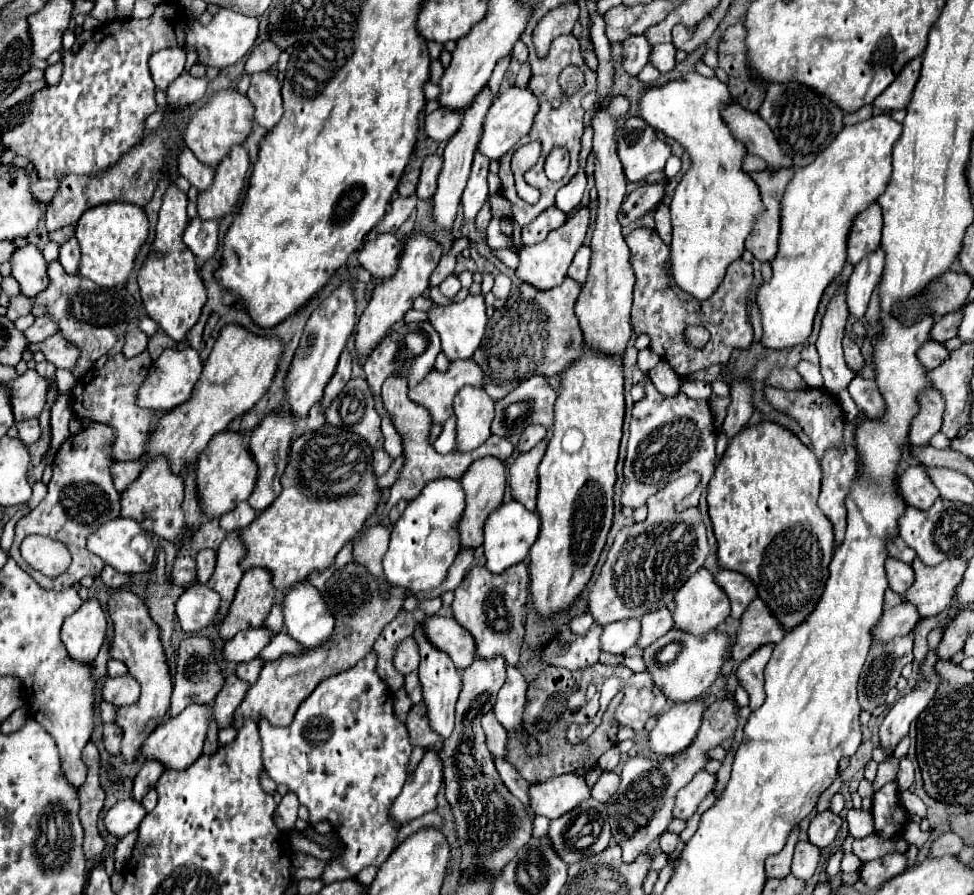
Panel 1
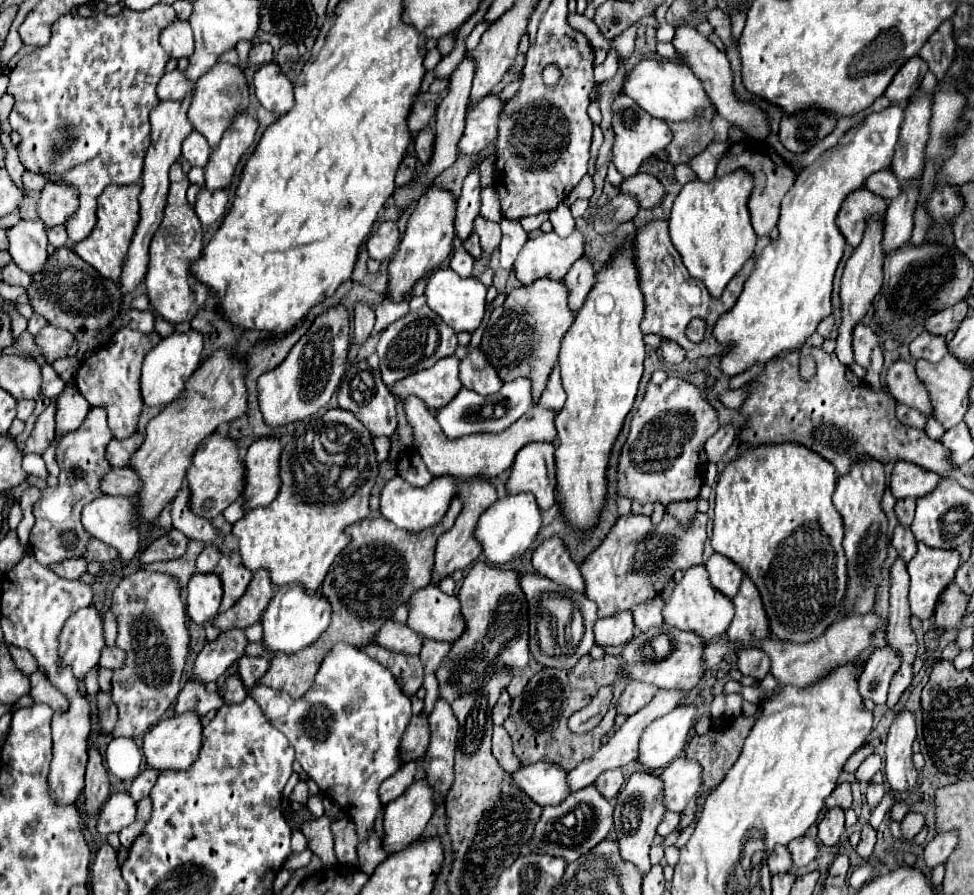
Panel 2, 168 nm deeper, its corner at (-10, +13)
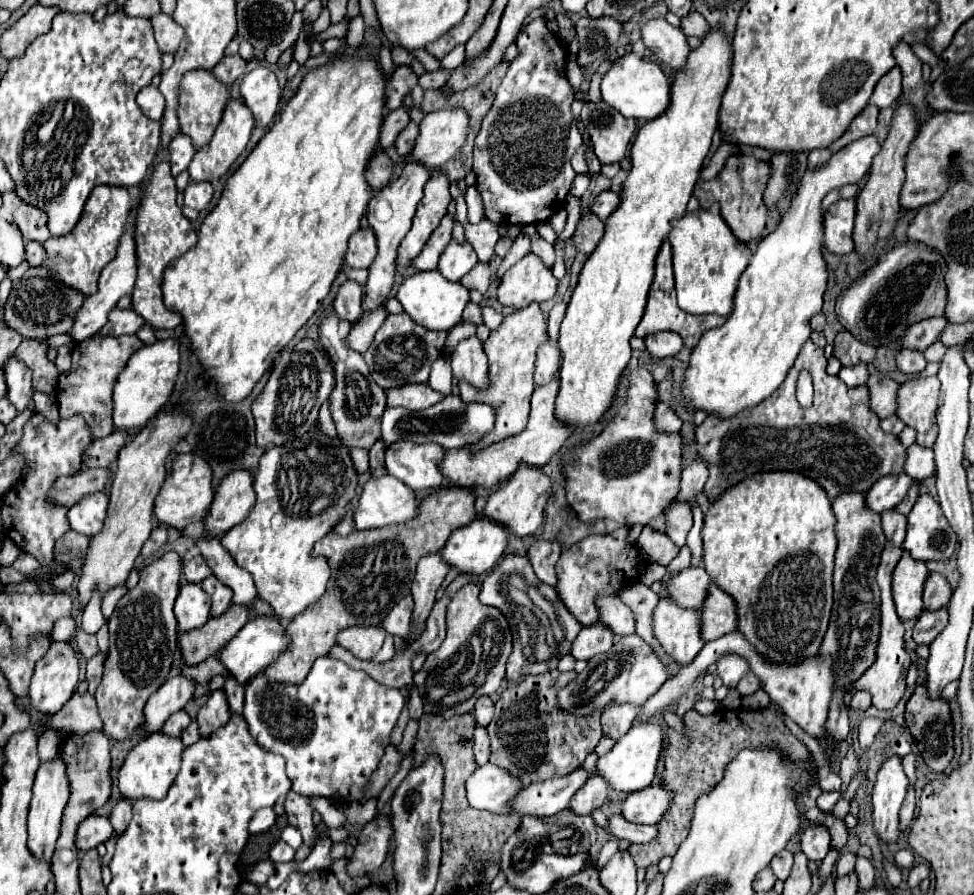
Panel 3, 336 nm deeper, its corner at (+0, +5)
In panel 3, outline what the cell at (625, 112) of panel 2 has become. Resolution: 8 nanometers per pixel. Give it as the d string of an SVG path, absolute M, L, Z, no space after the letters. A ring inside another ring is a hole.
M587 101L581 111L581 121L593 143L593 151L601 163L621 161L631 137L637 133L637 121L623 117L605 101Z

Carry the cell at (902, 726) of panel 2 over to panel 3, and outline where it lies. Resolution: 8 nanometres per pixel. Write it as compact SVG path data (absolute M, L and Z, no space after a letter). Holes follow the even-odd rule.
M891 757L879 769L873 789L873 831L879 841L895 843L901 835L899 809L907 793L907 775L903 773L901 759Z

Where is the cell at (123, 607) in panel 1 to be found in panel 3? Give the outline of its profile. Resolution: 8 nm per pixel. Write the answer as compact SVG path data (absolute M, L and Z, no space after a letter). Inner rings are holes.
M175 551L163 553L163 557L149 563L139 573L139 583L135 589L127 591L119 601L111 615L109 625L109 655L103 663L103 679L97 687L95 699L97 709L103 719L103 733L111 739L123 741L127 739L137 727L143 725L143 707L149 695L153 695L167 679L171 661L177 651L177 619L173 615L173 603L179 593L179 579L181 579L181 557Z

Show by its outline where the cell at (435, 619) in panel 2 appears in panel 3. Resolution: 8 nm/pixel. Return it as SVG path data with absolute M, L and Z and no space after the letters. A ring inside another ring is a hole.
M407 595L391 609L391 613L387 613L385 621L381 623L383 629L395 637L407 637L407 633L411 631L411 611L413 611L413 597Z

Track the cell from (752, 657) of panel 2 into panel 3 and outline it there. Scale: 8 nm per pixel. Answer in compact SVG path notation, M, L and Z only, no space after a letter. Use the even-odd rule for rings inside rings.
M731 653L731 655L723 655L717 661L717 675L723 679L725 687L737 687L739 679L749 671L749 665L743 657Z

